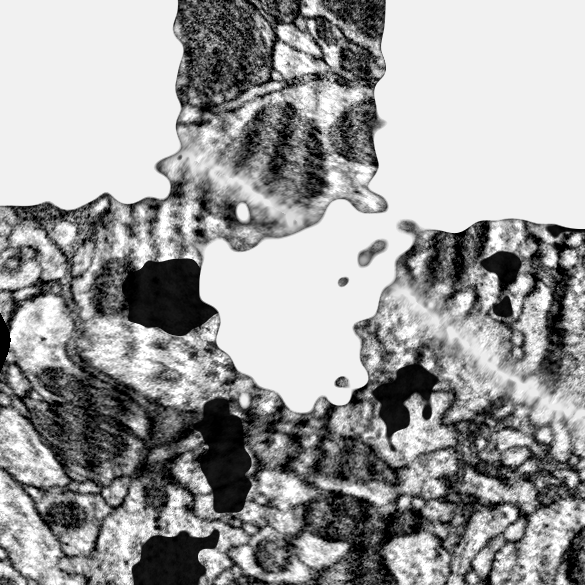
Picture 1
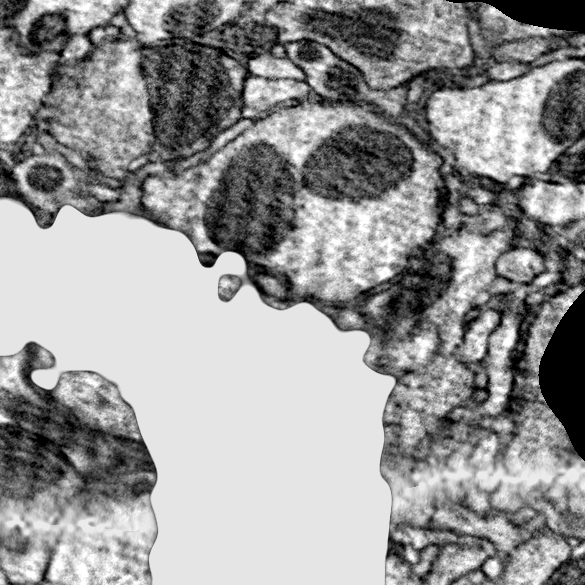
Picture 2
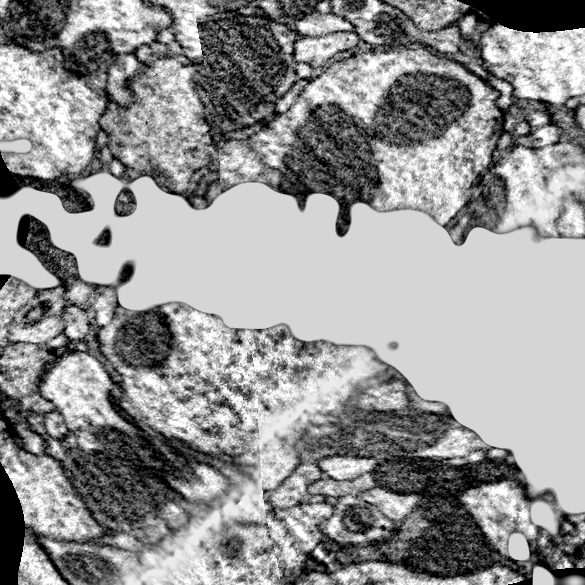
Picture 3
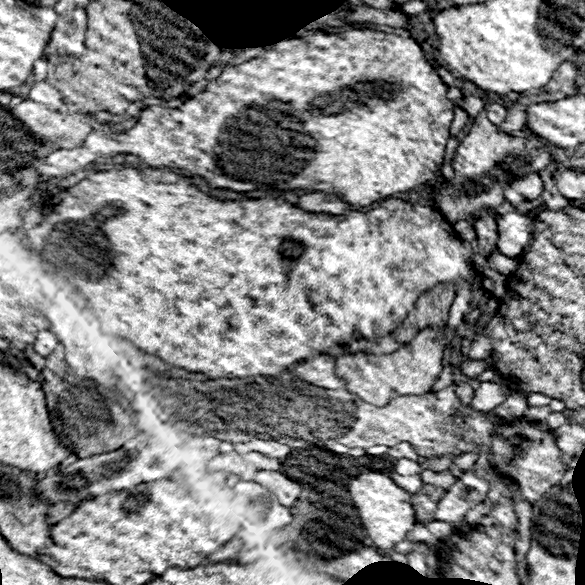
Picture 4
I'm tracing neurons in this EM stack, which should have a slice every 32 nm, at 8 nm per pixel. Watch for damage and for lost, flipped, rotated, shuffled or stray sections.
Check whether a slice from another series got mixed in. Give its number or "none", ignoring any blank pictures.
none

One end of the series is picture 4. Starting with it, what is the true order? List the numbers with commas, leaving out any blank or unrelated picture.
4, 3, 2, 1

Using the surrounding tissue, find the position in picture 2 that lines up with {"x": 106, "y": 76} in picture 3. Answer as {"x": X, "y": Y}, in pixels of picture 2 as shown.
{"x": 58, "y": 56}

